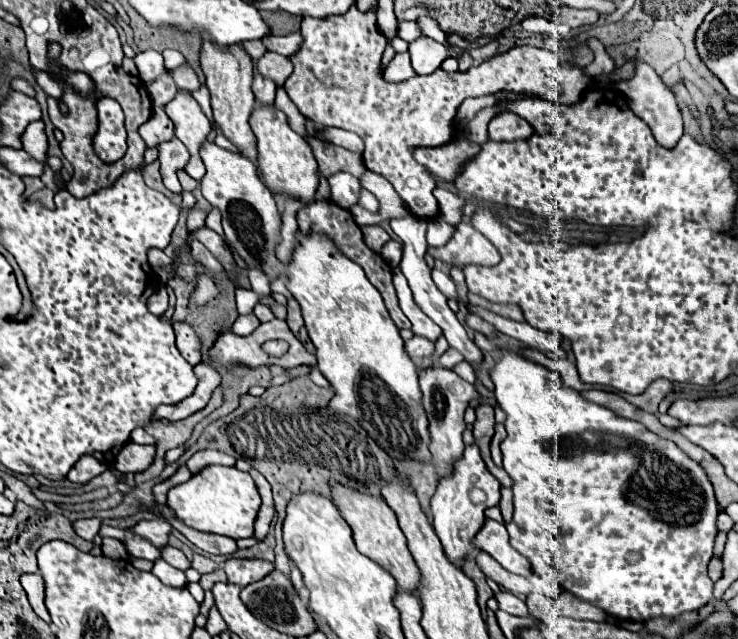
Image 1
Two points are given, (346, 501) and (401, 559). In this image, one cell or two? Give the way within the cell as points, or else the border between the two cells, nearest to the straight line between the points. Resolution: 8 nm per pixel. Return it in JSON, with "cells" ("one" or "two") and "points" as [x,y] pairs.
{"cells":"one","points":[[384,543]]}

